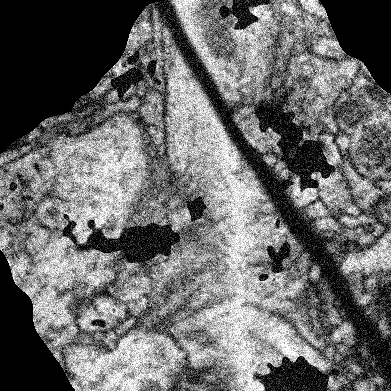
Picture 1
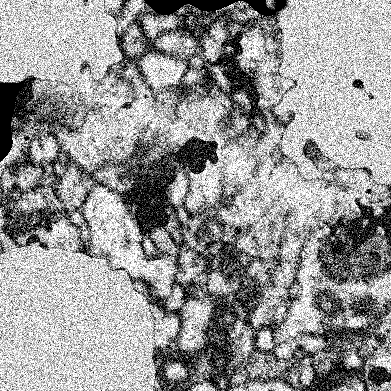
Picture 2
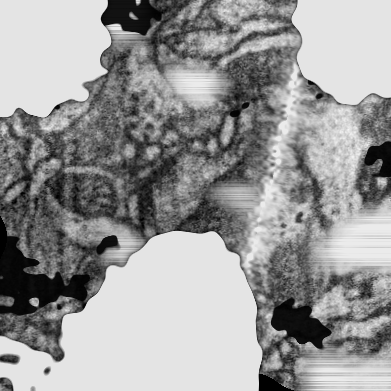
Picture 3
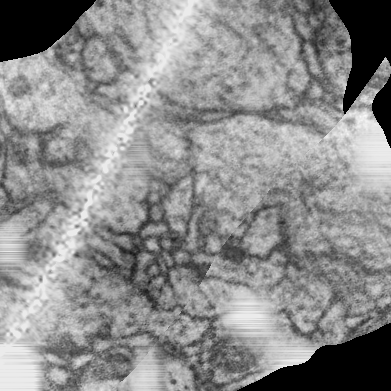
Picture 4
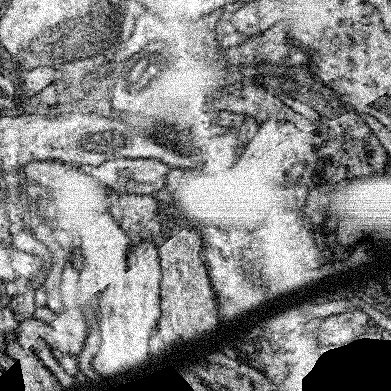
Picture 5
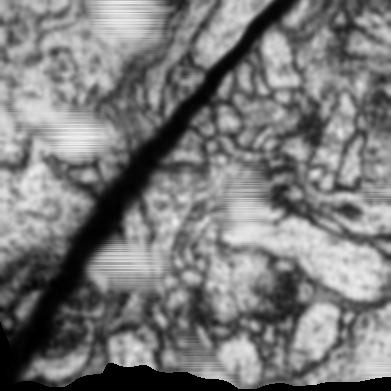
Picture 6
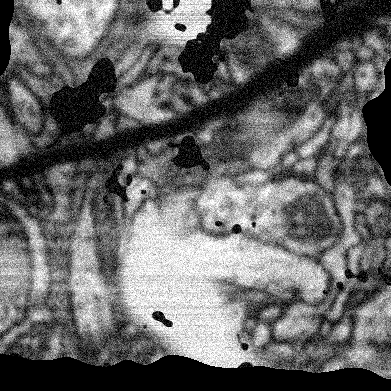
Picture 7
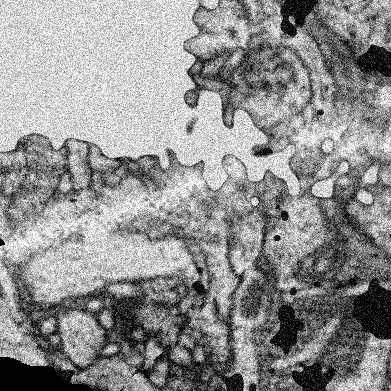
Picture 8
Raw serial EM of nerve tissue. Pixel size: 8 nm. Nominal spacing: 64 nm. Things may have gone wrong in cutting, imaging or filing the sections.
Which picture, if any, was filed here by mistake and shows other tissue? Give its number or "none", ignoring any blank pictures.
2

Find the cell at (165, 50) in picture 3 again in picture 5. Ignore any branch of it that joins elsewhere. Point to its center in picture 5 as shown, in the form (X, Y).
(249, 127)

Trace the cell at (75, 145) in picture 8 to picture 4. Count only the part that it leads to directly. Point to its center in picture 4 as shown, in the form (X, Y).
(180, 331)

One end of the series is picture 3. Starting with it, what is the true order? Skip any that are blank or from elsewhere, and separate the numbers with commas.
3, 7, 5, 8, 6, 1, 4

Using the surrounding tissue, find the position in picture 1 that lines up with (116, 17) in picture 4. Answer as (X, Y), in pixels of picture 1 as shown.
(63, 309)

